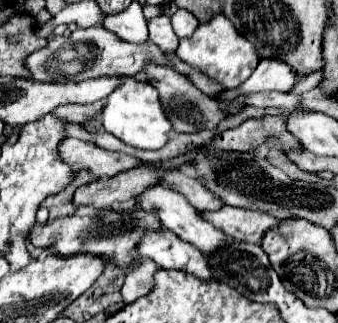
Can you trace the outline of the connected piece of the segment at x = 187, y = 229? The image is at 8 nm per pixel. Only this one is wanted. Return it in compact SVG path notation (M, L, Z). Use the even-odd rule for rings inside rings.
M163 185L157 187L147 187L139 197L137 197L137 209L143 209L147 213L155 213L161 221L161 225L165 229L171 229L175 235L179 235L183 241L195 245L197 249L201 249L203 253L211 253L219 247L223 247L227 243L227 235L223 235L223 231L215 231L215 227L211 227L211 223L207 223L205 219L201 219L197 215L197 209L191 207L187 203L187 199L183 199L183 195L179 195L173 189L167 189Z

